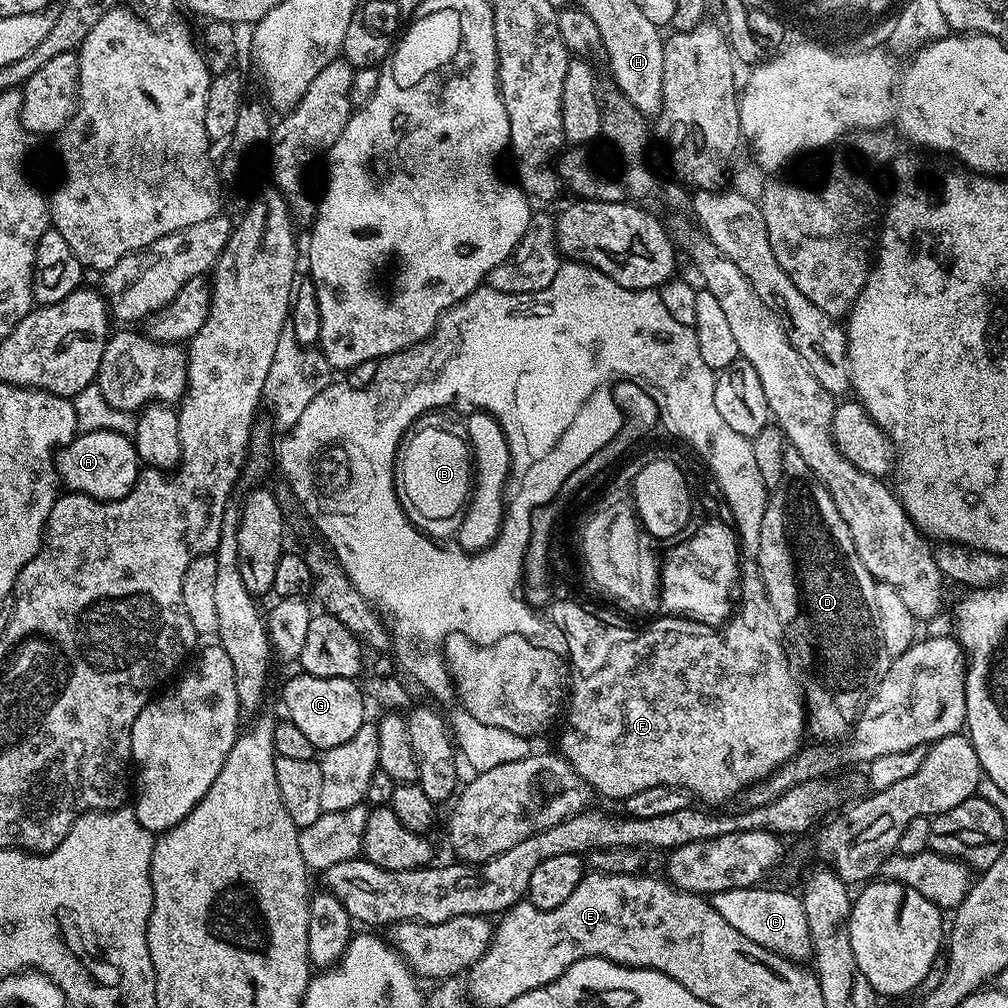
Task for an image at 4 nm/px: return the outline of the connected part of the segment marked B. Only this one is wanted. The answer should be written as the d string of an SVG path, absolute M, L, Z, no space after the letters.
M423 415L404 432L396 448L394 479L396 496L409 522L433 538L452 538L462 526L472 496L472 450L465 429L438 415Z

